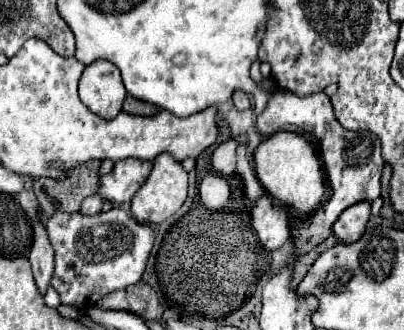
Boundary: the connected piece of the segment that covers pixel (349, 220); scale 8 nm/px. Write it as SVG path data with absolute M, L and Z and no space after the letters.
M355 202L351 208L343 210L337 222L333 224L333 232L341 242L355 242L363 232L365 224L371 216L371 204L369 202Z

